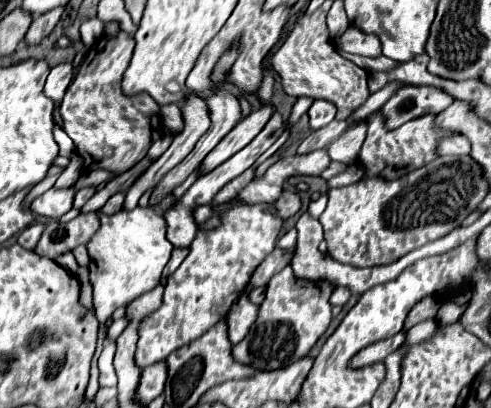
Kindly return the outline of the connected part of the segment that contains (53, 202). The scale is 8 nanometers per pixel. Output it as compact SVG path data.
M51 188L31 202L31 212L45 218L59 218L71 210L73 196L75 196L73 188L67 188L67 190Z

